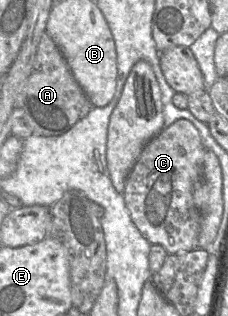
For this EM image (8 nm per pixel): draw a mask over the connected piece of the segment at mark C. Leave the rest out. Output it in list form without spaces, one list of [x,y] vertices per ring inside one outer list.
[[[178,119],[143,147],[127,178],[123,196],[133,223],[150,244],[163,246],[168,254],[198,248],[202,213],[195,204],[194,191],[202,179],[205,151],[195,125]]]

